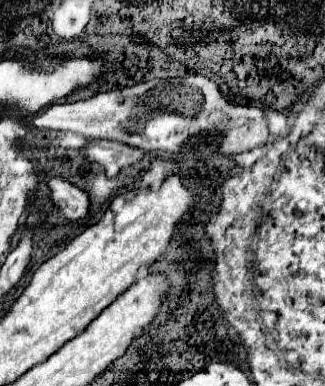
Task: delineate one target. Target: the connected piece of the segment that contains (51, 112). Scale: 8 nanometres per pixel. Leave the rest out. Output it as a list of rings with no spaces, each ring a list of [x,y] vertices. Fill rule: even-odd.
[[[188,74],[182,78],[172,80],[148,80],[134,84],[130,88],[122,90],[110,90],[100,92],[88,100],[82,102],[64,102],[64,104],[52,104],[44,108],[38,116],[30,118],[30,126],[38,130],[62,130],[62,132],[78,132],[92,140],[118,140],[124,144],[130,144],[134,148],[140,148],[144,152],[170,152],[180,154],[184,146],[188,144],[188,138],[198,134],[210,134],[218,132],[222,136],[222,142],[218,144],[220,154],[238,154],[244,150],[252,150],[256,146],[264,146],[270,142],[270,132],[264,120],[264,114],[260,108],[254,106],[238,106],[230,102],[218,88],[218,84],[202,74]]]

